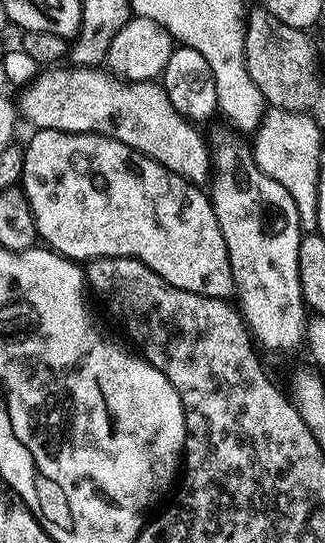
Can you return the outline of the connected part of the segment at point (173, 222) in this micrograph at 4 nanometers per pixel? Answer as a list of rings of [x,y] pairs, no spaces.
[[[37,130],[34,138],[30,140],[29,147],[24,147],[25,163],[22,176],[19,181],[20,189],[25,192],[25,199],[29,202],[31,212],[35,216],[38,239],[55,254],[63,258],[74,260],[92,260],[95,258],[138,258],[147,268],[154,270],[167,284],[175,288],[183,288],[187,292],[202,294],[208,298],[228,299],[234,293],[233,273],[229,263],[229,249],[223,240],[223,232],[219,228],[219,220],[213,211],[210,195],[202,187],[193,185],[186,178],[180,178],[175,172],[163,168],[155,160],[151,160],[145,154],[132,150],[127,144],[123,144],[114,138],[108,138],[102,134],[72,134],[62,130]]]

